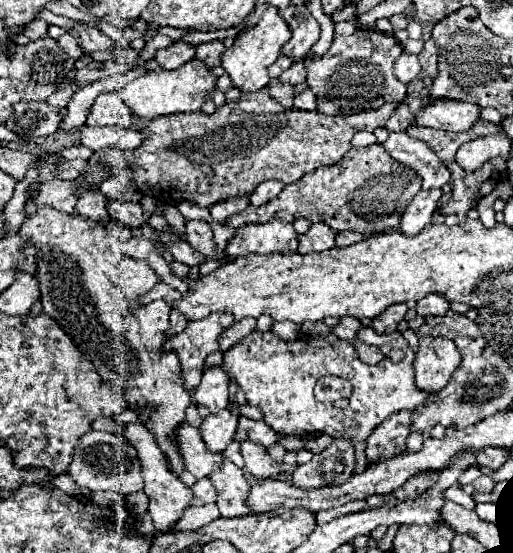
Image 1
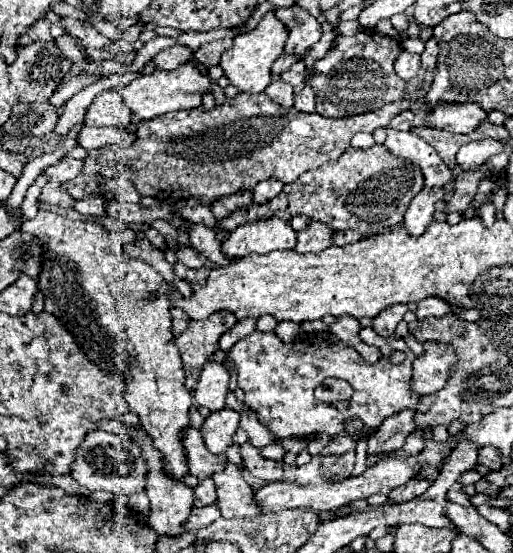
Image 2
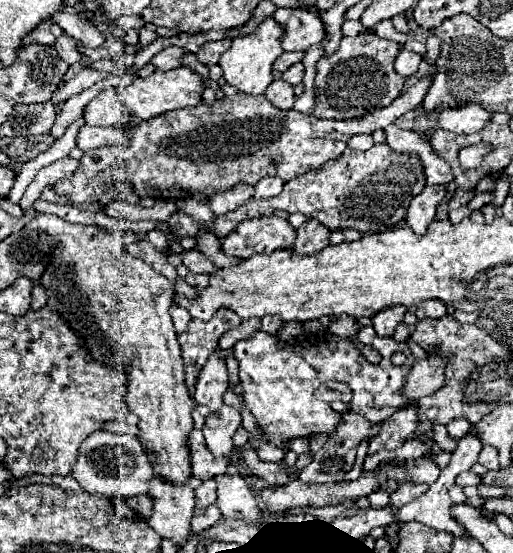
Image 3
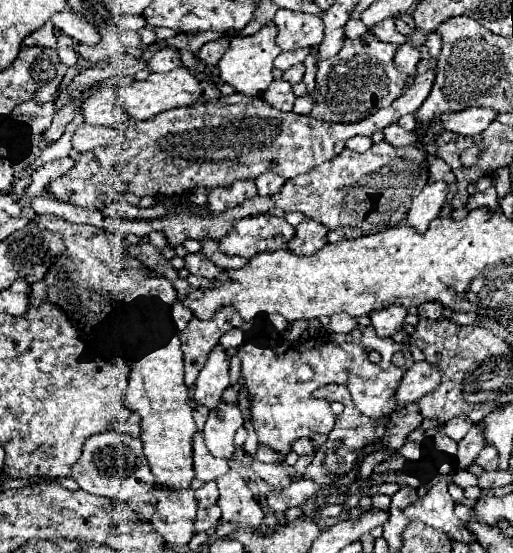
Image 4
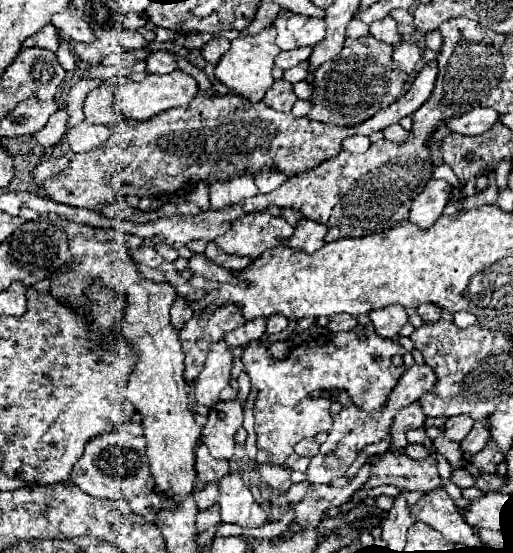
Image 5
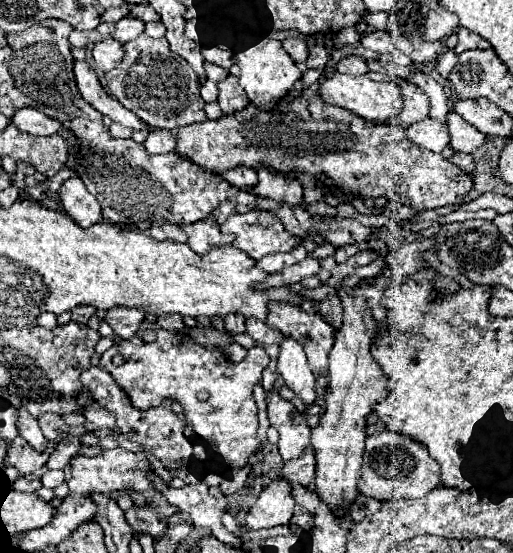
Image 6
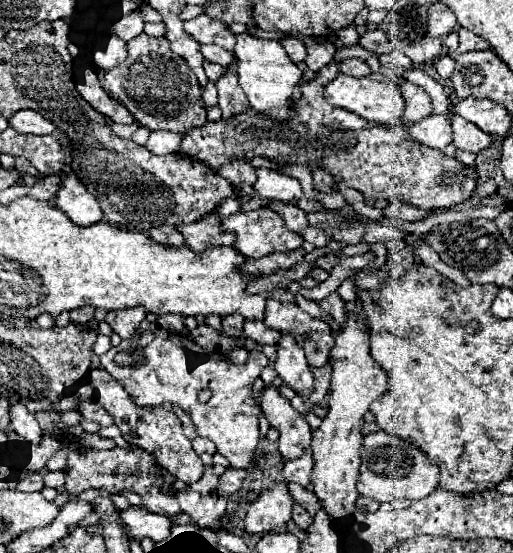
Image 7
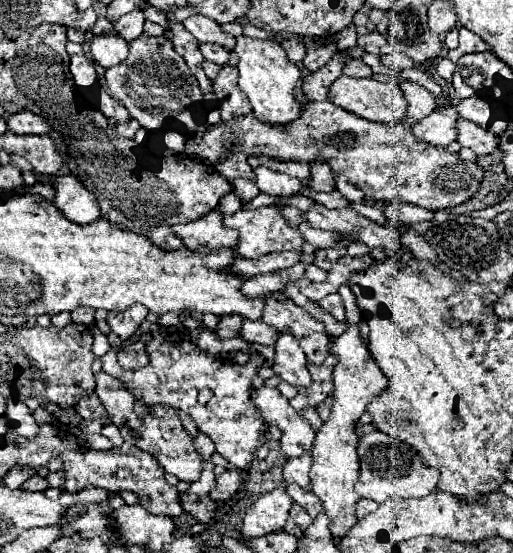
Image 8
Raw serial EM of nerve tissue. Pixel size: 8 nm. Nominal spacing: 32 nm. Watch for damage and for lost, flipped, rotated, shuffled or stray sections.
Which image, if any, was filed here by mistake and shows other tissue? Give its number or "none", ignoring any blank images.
none

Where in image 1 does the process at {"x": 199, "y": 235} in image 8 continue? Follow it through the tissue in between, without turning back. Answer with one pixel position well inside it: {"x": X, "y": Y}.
{"x": 321, "y": 238}

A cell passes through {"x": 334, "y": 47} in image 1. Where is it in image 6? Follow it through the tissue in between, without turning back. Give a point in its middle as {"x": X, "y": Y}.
{"x": 158, "y": 87}

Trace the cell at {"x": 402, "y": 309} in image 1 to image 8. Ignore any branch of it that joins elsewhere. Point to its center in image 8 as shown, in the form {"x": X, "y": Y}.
{"x": 123, "y": 323}

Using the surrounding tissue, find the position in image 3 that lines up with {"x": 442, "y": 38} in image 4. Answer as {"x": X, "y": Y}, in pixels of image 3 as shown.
{"x": 442, "y": 38}

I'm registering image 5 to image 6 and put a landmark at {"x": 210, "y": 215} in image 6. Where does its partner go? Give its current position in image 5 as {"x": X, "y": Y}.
{"x": 302, "y": 215}

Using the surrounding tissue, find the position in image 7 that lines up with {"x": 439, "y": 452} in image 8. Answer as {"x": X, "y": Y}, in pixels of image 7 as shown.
{"x": 439, "y": 452}

